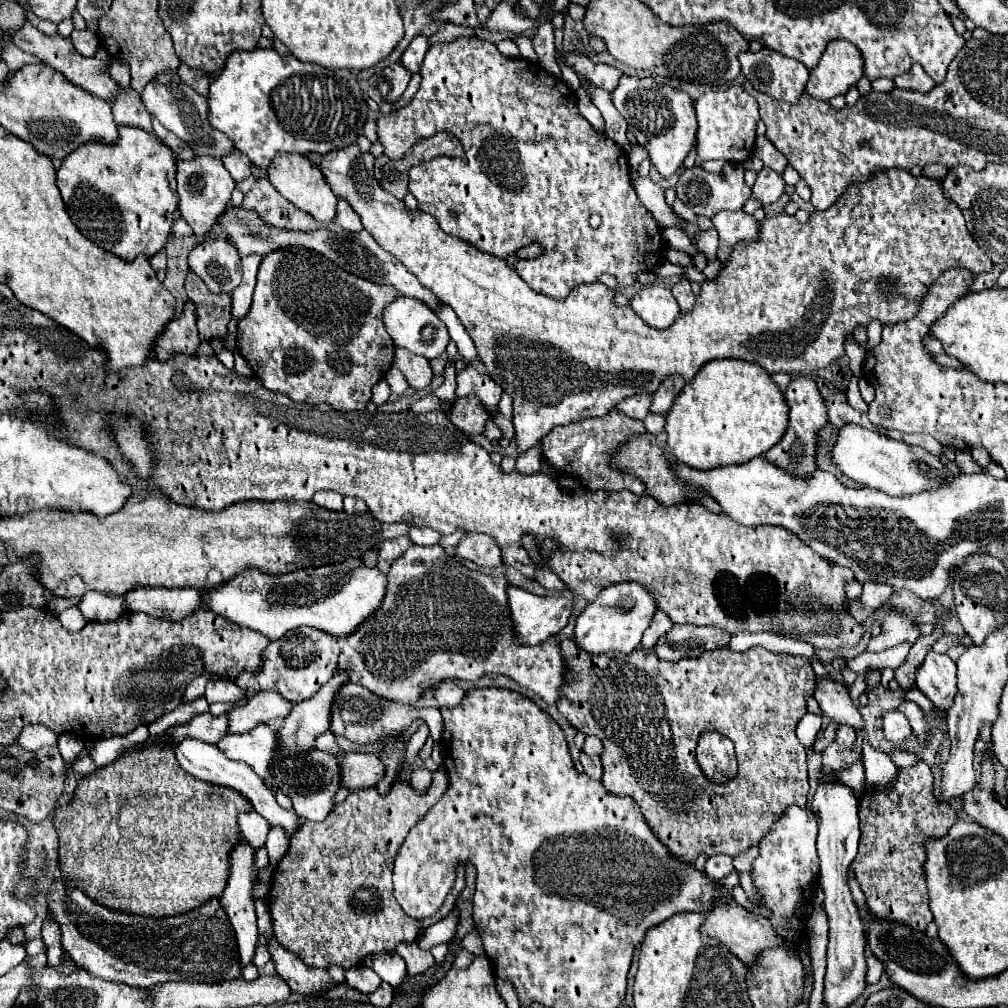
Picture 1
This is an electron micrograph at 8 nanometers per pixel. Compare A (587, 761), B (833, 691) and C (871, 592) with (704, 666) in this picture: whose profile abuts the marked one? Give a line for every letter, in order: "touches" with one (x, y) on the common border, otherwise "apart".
A: touches (601, 767)
B: touches (814, 687)
C: apart

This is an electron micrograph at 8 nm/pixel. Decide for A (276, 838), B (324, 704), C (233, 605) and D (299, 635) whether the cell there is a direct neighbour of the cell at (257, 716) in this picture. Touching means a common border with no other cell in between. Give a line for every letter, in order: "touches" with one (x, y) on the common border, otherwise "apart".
A: apart
B: touches (288, 713)
C: apart
D: touches (275, 691)

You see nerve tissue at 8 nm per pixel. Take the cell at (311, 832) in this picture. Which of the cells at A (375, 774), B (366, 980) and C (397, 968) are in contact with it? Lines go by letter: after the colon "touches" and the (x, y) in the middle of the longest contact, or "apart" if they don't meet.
A: touches (362, 788)
B: touches (353, 966)
C: touches (375, 954)

